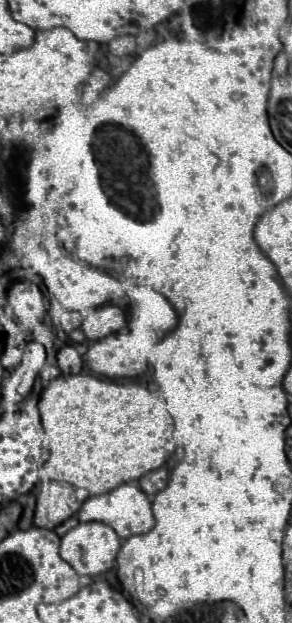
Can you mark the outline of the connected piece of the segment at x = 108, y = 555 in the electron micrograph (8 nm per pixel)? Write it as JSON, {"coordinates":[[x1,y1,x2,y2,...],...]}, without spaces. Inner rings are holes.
{"coordinates":[[80,522,62,536,60,558,82,576,98,576,114,568,120,544,122,540,108,524]]}

